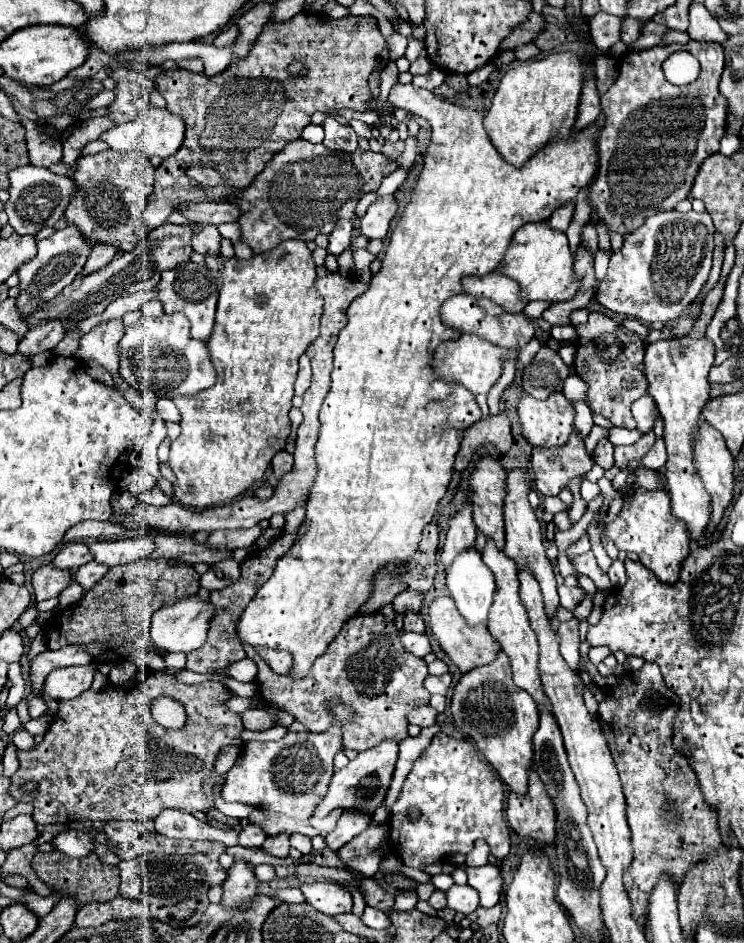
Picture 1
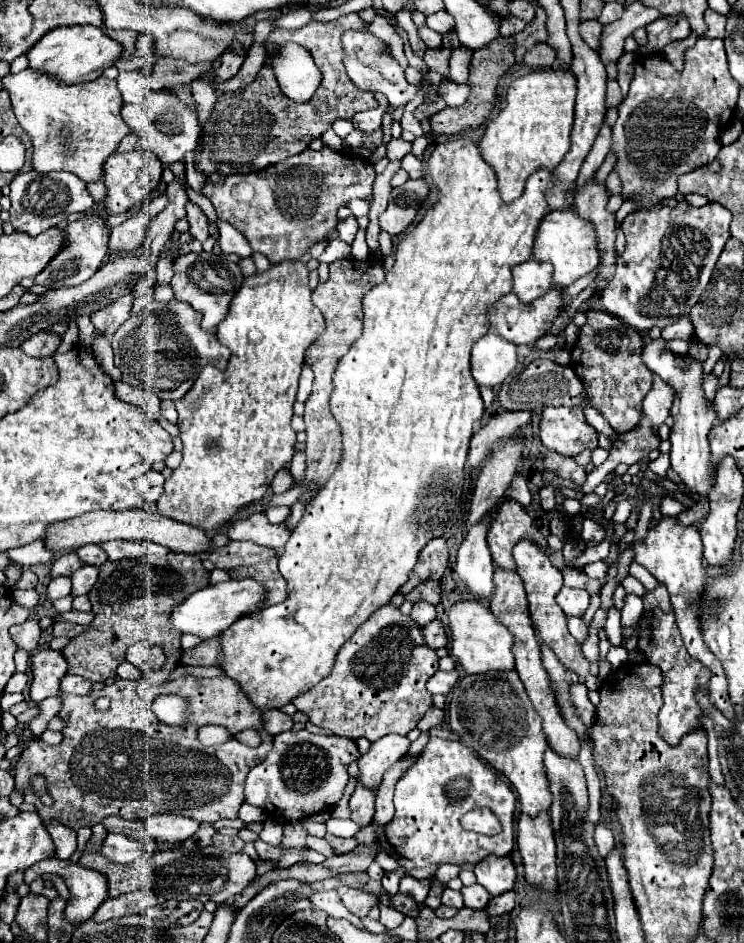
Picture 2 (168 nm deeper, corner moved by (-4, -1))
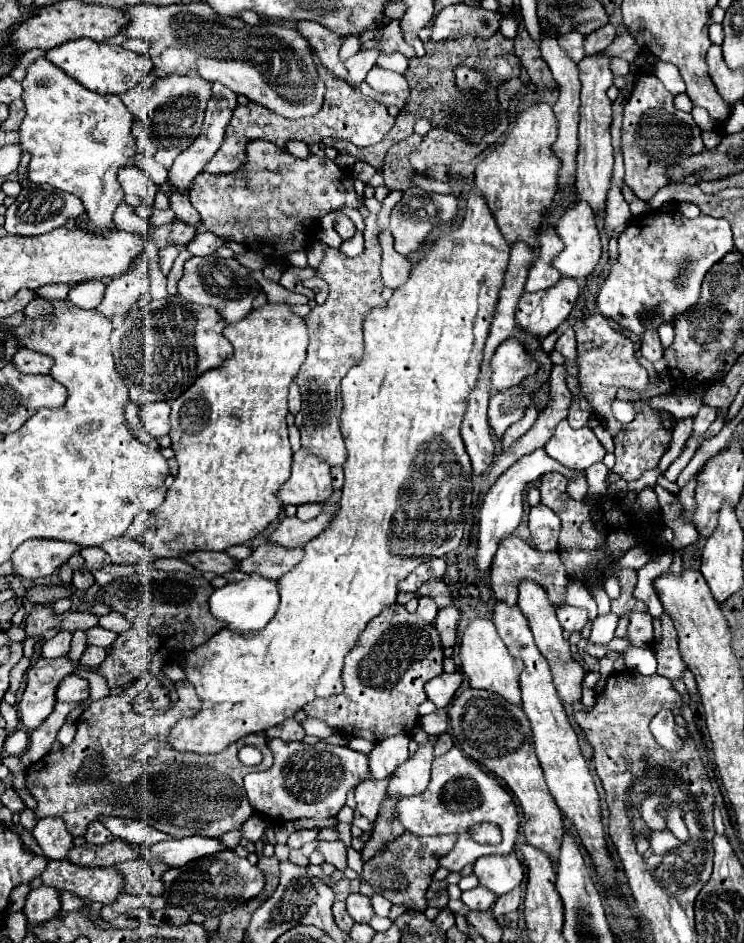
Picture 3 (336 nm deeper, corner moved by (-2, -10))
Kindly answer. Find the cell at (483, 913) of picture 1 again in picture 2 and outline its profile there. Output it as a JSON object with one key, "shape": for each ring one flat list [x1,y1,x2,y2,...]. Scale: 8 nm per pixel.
{"shape":[[506,891,506,895,498,895,498,897,492,897,486,905,486,913,490,917,502,917,506,913,510,913,516,905,516,893,514,891]]}

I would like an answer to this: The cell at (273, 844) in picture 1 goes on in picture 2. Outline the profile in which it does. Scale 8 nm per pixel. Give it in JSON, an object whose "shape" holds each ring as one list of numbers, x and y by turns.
{"shape":[[298,821,298,823,286,823,286,825,284,825,284,837,282,837,282,845,284,845,286,849,304,847,304,839,306,839,304,821]]}

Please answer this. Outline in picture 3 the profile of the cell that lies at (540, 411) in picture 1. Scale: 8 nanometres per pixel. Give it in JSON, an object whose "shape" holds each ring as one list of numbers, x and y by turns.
{"shape":[[566,420,556,426,554,436,546,444,546,452,570,470,586,470,594,462,600,462,606,454,604,446,588,426,574,430]]}

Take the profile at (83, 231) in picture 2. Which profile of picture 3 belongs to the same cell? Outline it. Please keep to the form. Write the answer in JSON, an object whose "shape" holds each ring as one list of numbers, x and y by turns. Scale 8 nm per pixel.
{"shape":[[46,58,28,66,22,86,26,118,20,126,20,146,32,154,30,180,78,196,90,220,88,230,108,232,112,214,124,198,116,174,136,152,132,114,116,94,96,94,84,88]]}

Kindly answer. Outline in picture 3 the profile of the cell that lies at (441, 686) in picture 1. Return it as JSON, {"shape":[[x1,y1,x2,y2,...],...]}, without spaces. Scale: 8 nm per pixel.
{"shape":[[460,672,440,674,426,684,426,694,436,704,436,708,446,708,460,684,462,684,462,674]]}

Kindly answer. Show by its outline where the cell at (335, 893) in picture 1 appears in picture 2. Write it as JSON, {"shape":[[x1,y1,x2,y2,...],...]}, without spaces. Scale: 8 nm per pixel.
{"shape":[[338,887,338,897,342,899,342,903,346,905,346,909,358,917,364,917,370,907,378,901,376,895,370,895,366,891,360,889,352,889,352,887]]}

